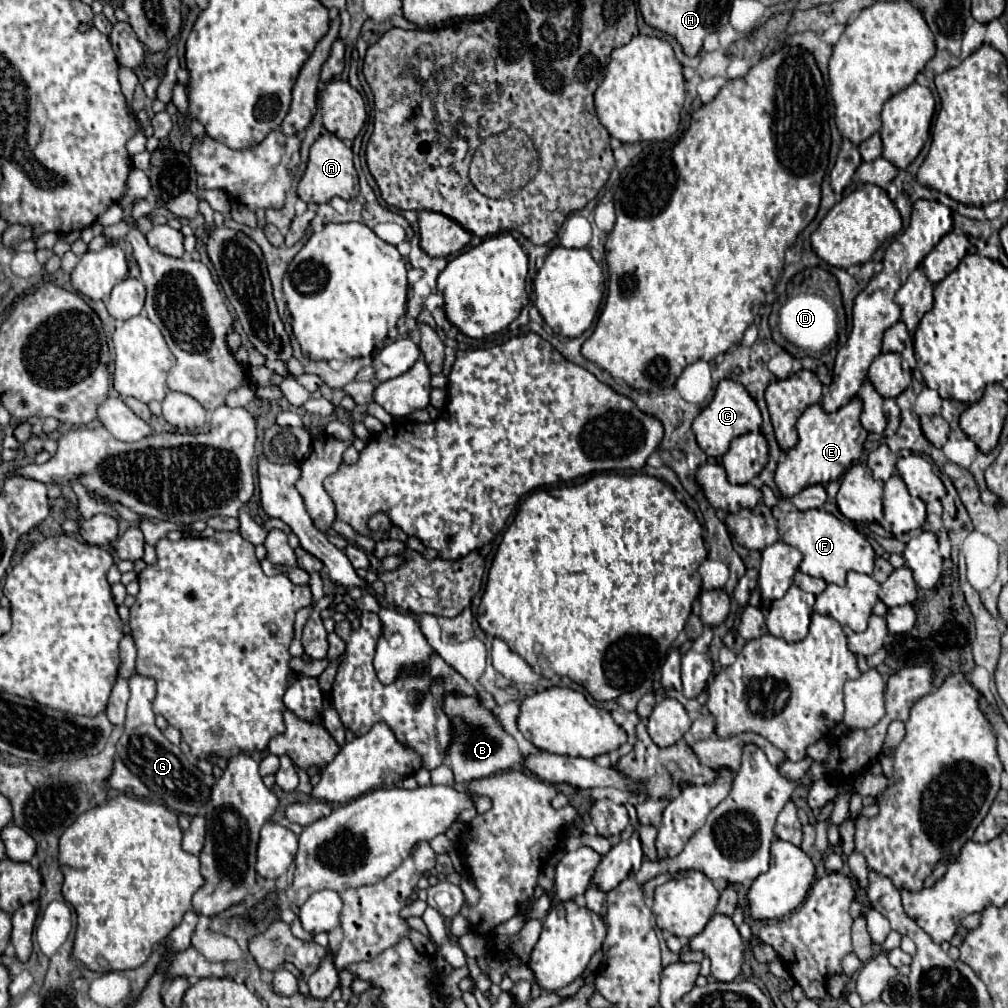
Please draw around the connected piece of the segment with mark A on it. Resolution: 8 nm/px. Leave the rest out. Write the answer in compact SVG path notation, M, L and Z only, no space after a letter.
M325 133L313 143L309 151L309 163L299 181L297 193L305 203L317 203L317 205L329 203L333 197L349 201L359 195L359 179L353 167L353 153L339 137L333 137L333 133Z

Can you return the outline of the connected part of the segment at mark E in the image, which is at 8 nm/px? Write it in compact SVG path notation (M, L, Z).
M857 397L835 413L825 413L819 403L803 411L803 415L797 421L799 443L785 453L785 461L779 461L775 469L775 485L779 487L781 497L791 499L805 487L817 483L827 485L829 481L841 479L841 475L851 467L851 463L859 459L863 453L867 431L861 427L859 415L861 415L861 401Z

